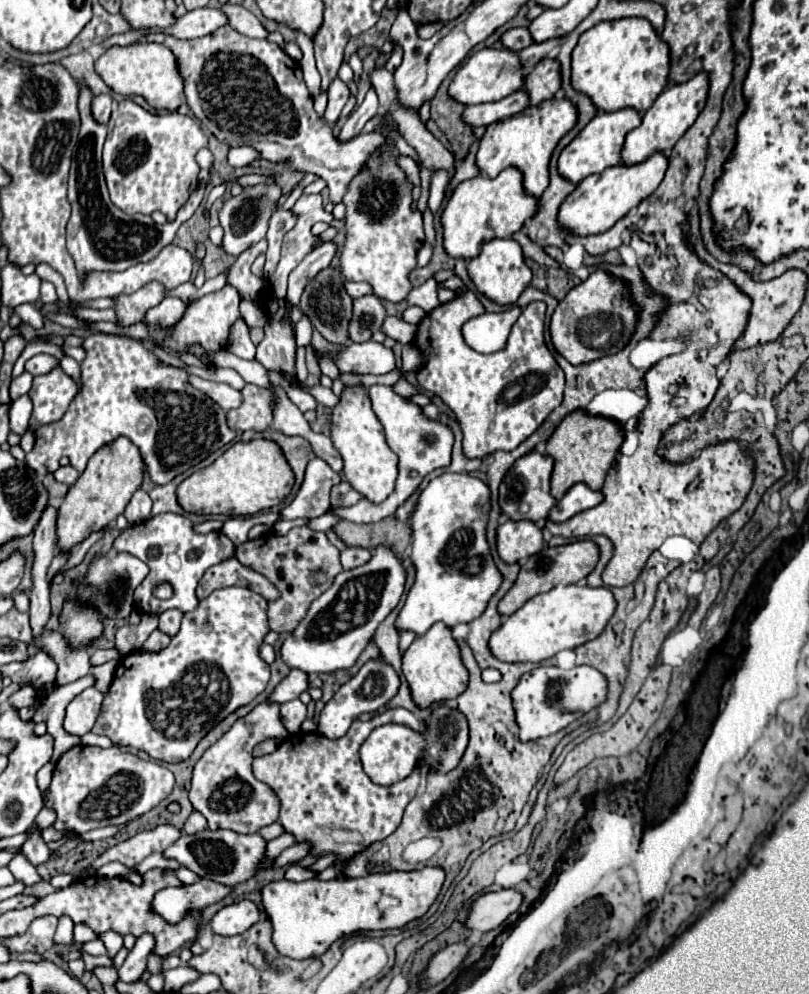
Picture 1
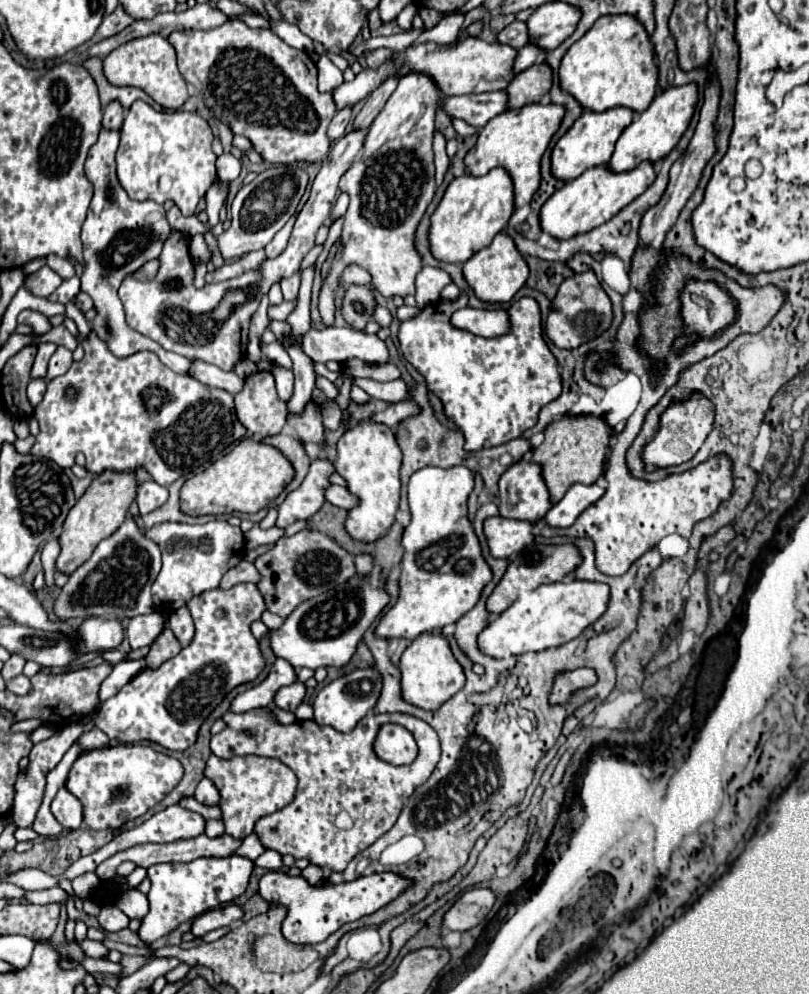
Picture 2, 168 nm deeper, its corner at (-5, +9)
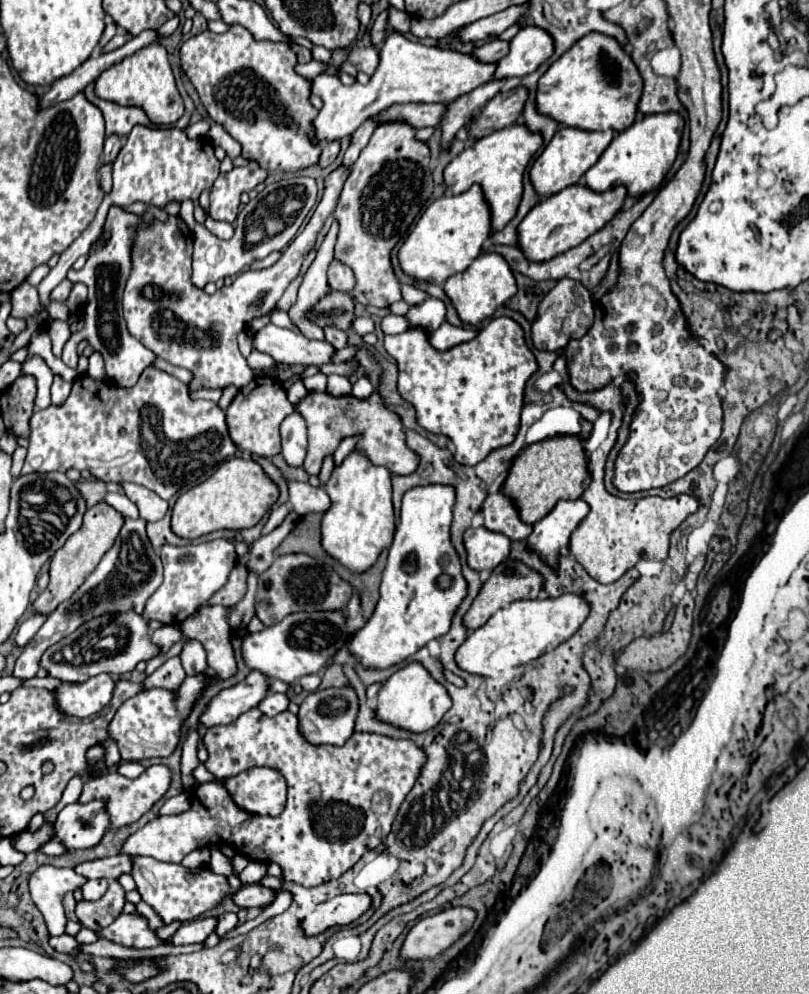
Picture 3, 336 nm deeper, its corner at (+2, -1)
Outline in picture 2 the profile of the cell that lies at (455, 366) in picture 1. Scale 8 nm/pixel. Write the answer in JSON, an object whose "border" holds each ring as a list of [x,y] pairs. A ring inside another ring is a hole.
{"border":[[[461,293],[455,301],[439,299],[433,305],[427,305],[415,315],[401,323],[399,345],[403,357],[425,377],[427,387],[443,401],[445,415],[451,417],[465,435],[467,451],[481,451],[487,447],[503,445],[511,439],[517,439],[523,431],[531,429],[537,423],[541,407],[555,401],[561,395],[563,383],[559,375],[559,363],[549,351],[543,329],[541,329],[541,311],[539,303],[533,297],[523,297],[513,303],[511,311],[511,333],[497,339],[483,339],[469,331],[461,331],[451,325],[451,315],[457,309],[467,305],[467,293]]]}

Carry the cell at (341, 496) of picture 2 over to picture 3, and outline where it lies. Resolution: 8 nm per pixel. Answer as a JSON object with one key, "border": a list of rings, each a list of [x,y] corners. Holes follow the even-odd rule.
{"border":[[[290,479],[286,481],[290,489],[292,511],[298,517],[304,517],[306,513],[324,513],[330,507],[330,499],[324,487],[312,487],[310,483],[300,483],[300,481],[290,481]]]}

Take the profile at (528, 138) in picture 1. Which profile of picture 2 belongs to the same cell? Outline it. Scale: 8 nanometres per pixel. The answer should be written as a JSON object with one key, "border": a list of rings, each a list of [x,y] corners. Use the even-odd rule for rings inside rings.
{"border":[[[531,103],[519,109],[507,109],[493,117],[481,131],[475,147],[467,153],[465,165],[471,175],[485,175],[493,167],[505,167],[515,185],[515,207],[531,201],[541,185],[541,157],[563,121],[563,107],[555,103]]]}

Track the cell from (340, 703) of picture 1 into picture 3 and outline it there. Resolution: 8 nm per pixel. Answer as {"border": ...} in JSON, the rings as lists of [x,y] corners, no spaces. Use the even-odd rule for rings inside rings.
{"border":[[[340,687],[340,689],[322,689],[310,693],[302,703],[298,711],[298,729],[302,737],[312,745],[344,745],[348,737],[354,733],[354,719],[358,713],[358,697],[354,689]]]}

